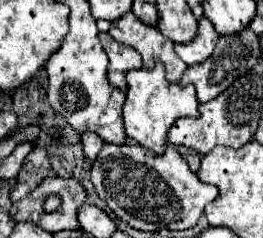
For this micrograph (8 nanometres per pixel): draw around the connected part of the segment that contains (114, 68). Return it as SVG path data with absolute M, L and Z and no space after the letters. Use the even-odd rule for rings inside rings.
M100 33L100 43L104 47L104 51L108 53L108 81L112 87L120 89L120 91L126 91L126 71L130 69L138 69L142 67L142 57L130 49L128 45L122 45L118 41L114 41L108 33Z

